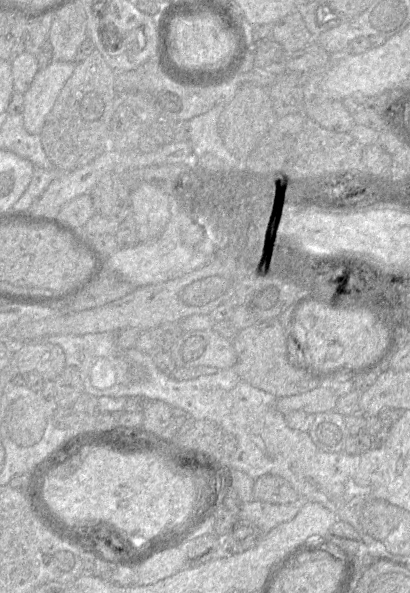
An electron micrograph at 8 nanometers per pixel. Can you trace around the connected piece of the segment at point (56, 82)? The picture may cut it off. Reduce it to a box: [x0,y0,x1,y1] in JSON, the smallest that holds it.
[22,61,75,135]

